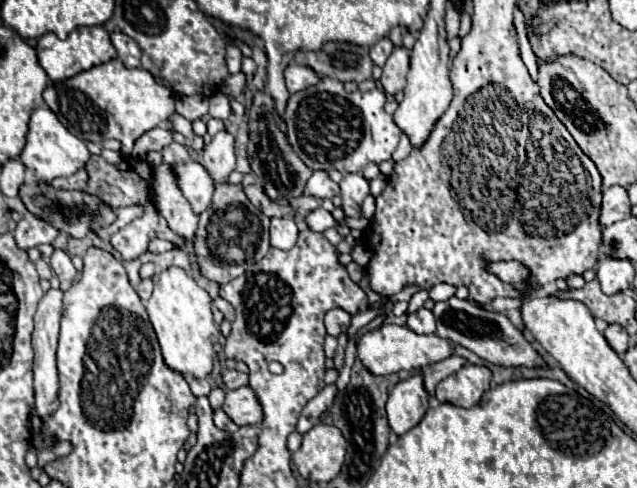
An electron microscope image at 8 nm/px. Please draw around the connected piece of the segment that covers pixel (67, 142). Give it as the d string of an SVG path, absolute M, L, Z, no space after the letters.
M38 107L30 115L28 123L28 135L26 135L26 145L20 153L20 161L24 167L32 169L34 175L40 181L52 181L58 177L70 177L76 171L80 171L90 159L90 151L86 149L86 143L74 137L60 121L58 117L48 109L48 107Z

